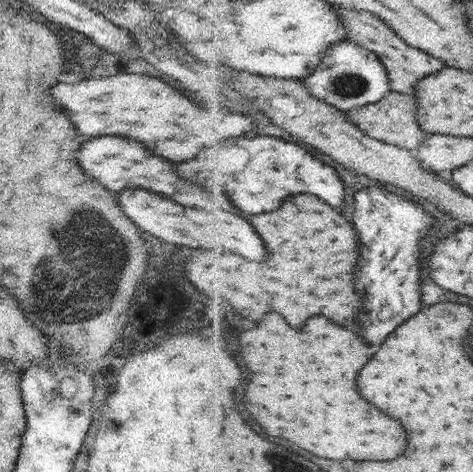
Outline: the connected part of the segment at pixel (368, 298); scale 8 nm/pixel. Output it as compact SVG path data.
M368 185L368 190L355 194L353 206L354 218L352 220L364 244L362 264L358 264L358 288L362 288L362 304L366 304L366 308L362 308L364 314L360 314L360 320L364 326L360 336L368 344L382 344L392 332L396 332L404 322L408 322L412 316L416 316L422 310L422 276L424 276L422 238L426 237L426 234L432 234L431 228L436 223L436 219L419 203L389 192L382 186Z

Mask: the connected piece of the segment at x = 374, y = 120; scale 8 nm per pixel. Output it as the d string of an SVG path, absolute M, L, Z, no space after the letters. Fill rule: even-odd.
M393 90L385 99L376 104L348 111L348 116L354 124L358 124L362 130L374 138L405 149L418 149L429 136L418 120L418 109L420 108L418 108L416 96Z

